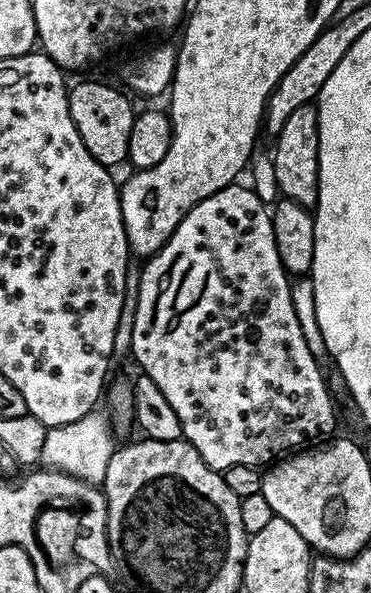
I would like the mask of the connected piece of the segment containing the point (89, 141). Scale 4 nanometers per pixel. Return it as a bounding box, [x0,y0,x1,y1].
[69,80,135,170]

